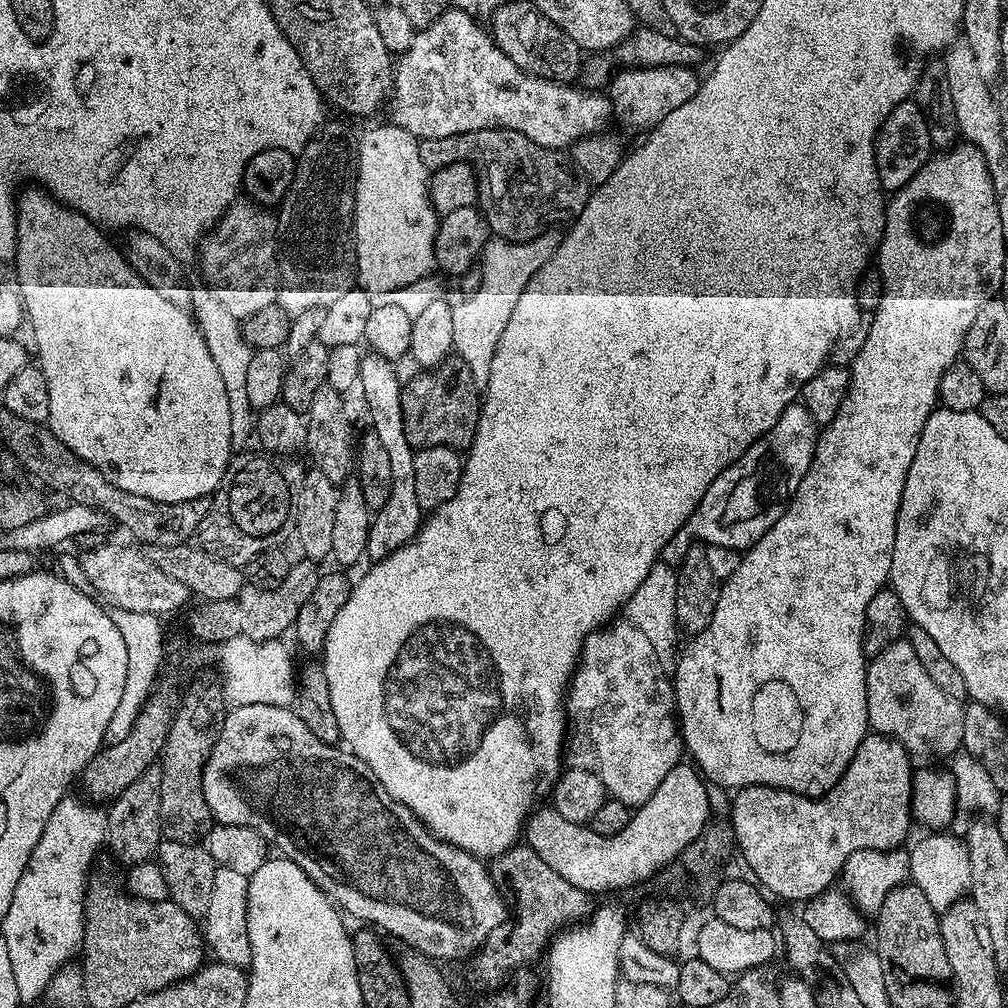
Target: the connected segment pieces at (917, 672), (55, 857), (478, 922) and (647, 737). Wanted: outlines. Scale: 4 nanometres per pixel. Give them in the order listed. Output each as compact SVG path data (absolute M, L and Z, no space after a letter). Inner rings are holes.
M906 638L874 656L866 670L867 716L873 733L896 740L914 756L948 758L961 749L963 705L938 688Z
M69 794L62 802L58 802L58 806L54 806L50 822L46 822L46 830L42 830L42 838L38 838L38 846L34 846L34 854L30 854L30 862L26 862L26 870L22 870L22 878L18 878L18 886L14 886L14 898L2 922L2 939L10 954L10 966L14 970L14 982L18 982L18 994L24 1002L40 1000L45 995L51 979L72 960L70 958L75 952L77 955L84 939L84 893L88 890L88 871L100 847L105 847L108 813L103 807L87 799L75 800L74 796Z
M265 704L235 705L229 711L228 717L224 719L224 725L218 734L218 742L213 746L212 753L208 755L202 774L202 790L206 794L206 806L210 806L210 814L215 823L246 826L250 830L258 830L258 834L270 838L275 847L277 844L284 851L281 853L287 859L293 860L319 888L326 889L329 897L334 898L335 903L349 917L352 915L356 920L364 920L360 922L367 922L385 933L393 932L398 939L405 940L403 943L407 947L415 948L417 952L433 958L468 955L471 957L473 953L484 947L488 936L494 934L494 930L505 923L506 901L492 880L489 865L481 857L472 856L466 850L456 848L445 840L433 836L428 827L410 809L402 806L402 802L398 802L389 794L386 786L378 782L378 778L372 773L370 766L366 766L366 762L362 762L343 747L314 738L314 734L310 734L310 726L306 726L306 722L302 722L302 718L298 718L298 714L292 708Z
M621 622L598 628L584 640L576 671L566 688L566 716L570 721L570 752L573 768L585 768L602 778L611 799L635 810L658 790L658 785L682 760L682 737L674 715L674 684L664 673L665 661L654 654L646 634L634 625Z

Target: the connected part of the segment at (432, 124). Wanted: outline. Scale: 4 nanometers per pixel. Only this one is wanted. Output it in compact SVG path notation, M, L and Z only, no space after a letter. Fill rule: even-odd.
M452 6L430 27L417 31L407 52L395 61L390 120L420 140L450 138L451 135L483 128L509 128L526 134L526 138L530 138L530 142L538 142L538 146L568 150L578 140L587 140L589 136L603 133L607 129L604 127L608 119L611 121L614 116L611 99L603 91L579 92L572 87L576 86L571 83L555 84L552 80L526 74L514 66L514 62L502 54L485 25L483 28L470 13L459 12Z

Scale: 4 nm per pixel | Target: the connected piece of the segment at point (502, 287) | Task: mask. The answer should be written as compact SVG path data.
M559 231L544 232L538 238L527 240L521 244L511 244L509 240L489 239L478 264L480 285L471 294L465 295L460 305L452 309L454 332L453 349L466 366L470 366L470 374L477 385L488 383L490 362L494 358L494 350L498 346L498 338L502 338L502 330L506 330L506 322L510 322L510 314L514 314L514 305L522 298L522 290L550 262L550 258L558 250L562 239Z

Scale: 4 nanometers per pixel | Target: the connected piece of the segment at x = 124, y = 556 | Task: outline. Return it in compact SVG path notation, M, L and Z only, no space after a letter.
M111 542L89 547L89 552L79 557L79 562L91 591L101 592L110 603L116 604L112 606L119 610L145 612L161 618L167 617L167 612L178 611L187 600L190 600L187 586L162 574L162 570L154 567L148 561L147 555L139 547L136 548L127 548L124 544Z

